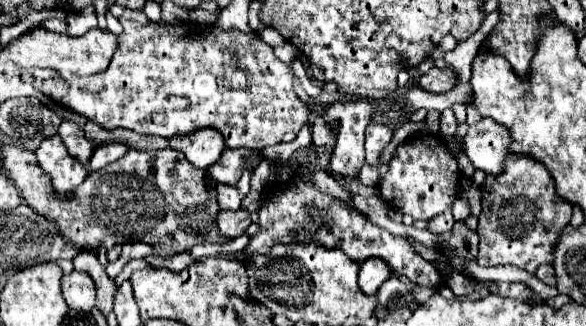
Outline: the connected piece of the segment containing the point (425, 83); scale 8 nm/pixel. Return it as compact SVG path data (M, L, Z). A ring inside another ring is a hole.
M432 67L428 73L420 75L420 79L418 79L418 87L422 87L424 91L430 91L430 93L444 93L444 91L454 89L456 85L458 85L458 79L456 79L454 69Z

